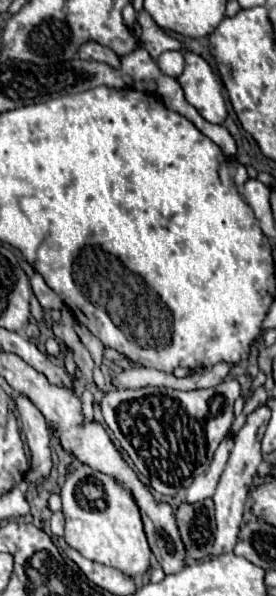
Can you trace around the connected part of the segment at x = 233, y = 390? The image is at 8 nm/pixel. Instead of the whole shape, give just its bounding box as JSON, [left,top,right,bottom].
[100,380,242,496]

